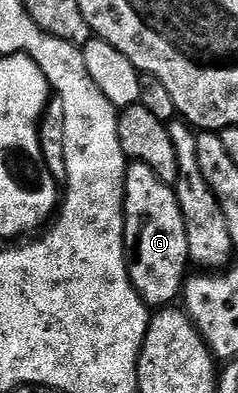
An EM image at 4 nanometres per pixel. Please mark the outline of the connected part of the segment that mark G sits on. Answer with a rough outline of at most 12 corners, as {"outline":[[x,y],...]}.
{"outline":[[130,162],[129,282],[150,308],[190,266],[177,191]]}

